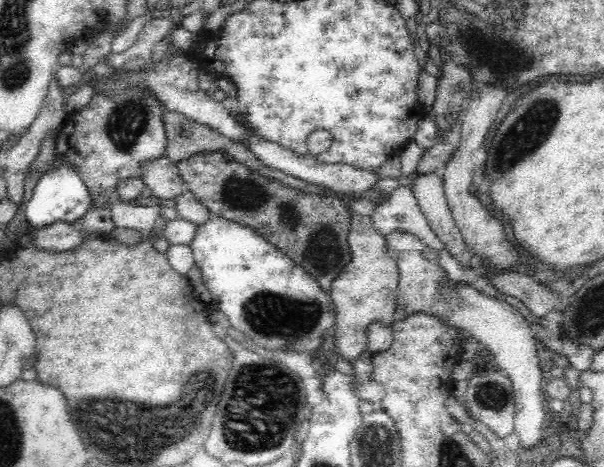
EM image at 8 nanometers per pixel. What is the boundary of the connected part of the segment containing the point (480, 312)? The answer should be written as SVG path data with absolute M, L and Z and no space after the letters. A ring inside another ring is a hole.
M393 231L386 237L386 244L388 248L395 253L397 257L398 269L400 277L398 280L398 291L395 298L395 313L394 320L390 324L371 323L367 327L367 348L373 353L383 352L391 346L393 342L392 326L401 318L415 313L426 313L427 315L436 316L443 321L447 326L453 327L455 331L464 331L468 337L475 338L477 342L483 344L483 348L489 349L489 353L493 355L495 365L493 368L497 369L511 381L511 388L513 391L514 401L516 404L514 414L514 434L520 440L520 446L531 448L533 444L541 443L541 428L543 420L547 415L547 411L543 408L541 396L539 395L539 382L546 380L541 376L541 369L537 365L537 349L535 348L534 332L527 319L521 315L521 312L507 301L498 299L495 296L485 296L478 288L465 284L464 282L453 282L443 268L434 267L433 263L425 259L424 245L417 240L413 242L413 238L409 233L401 231Z

